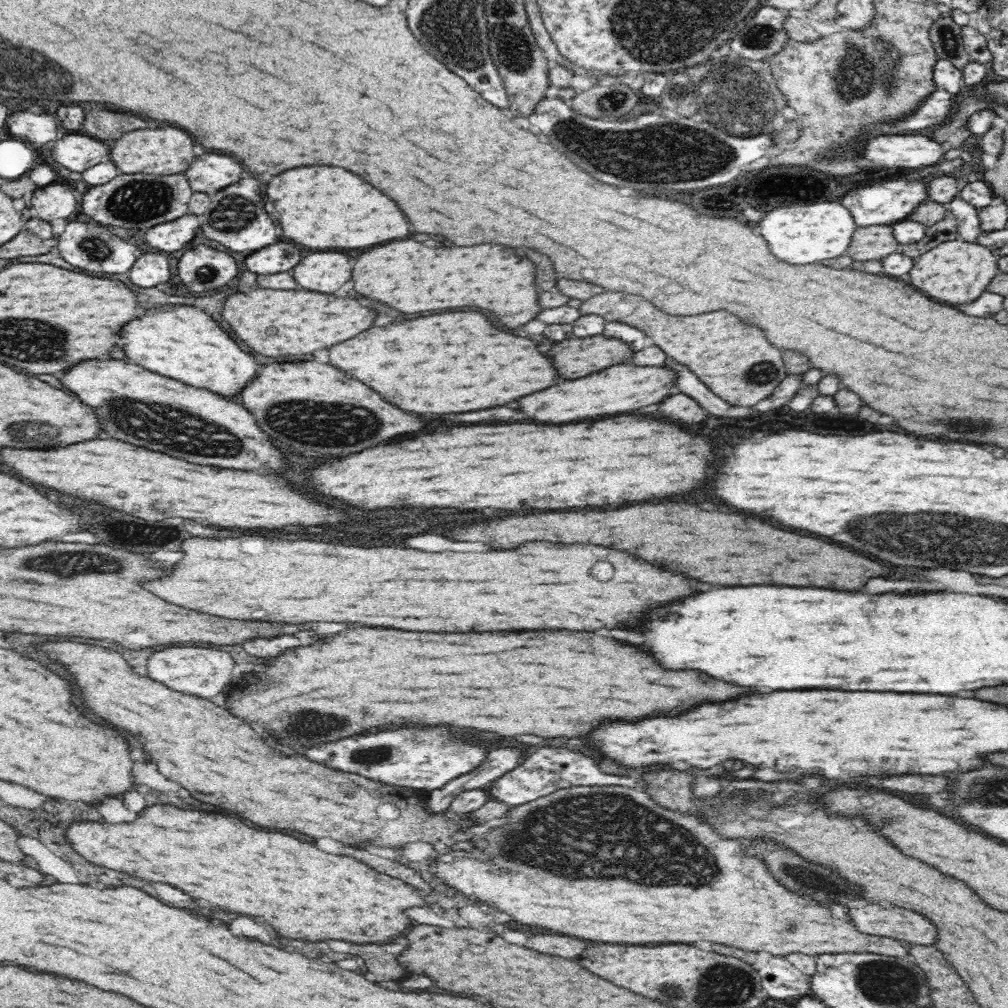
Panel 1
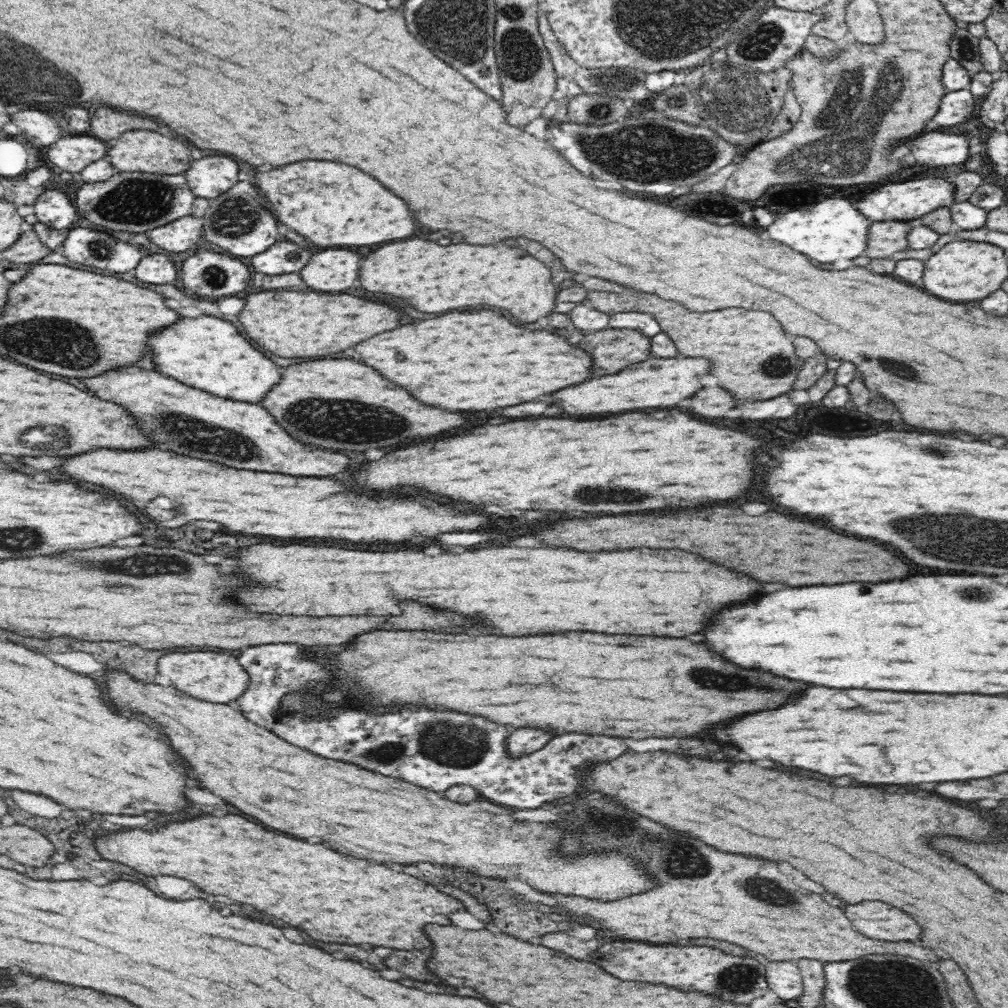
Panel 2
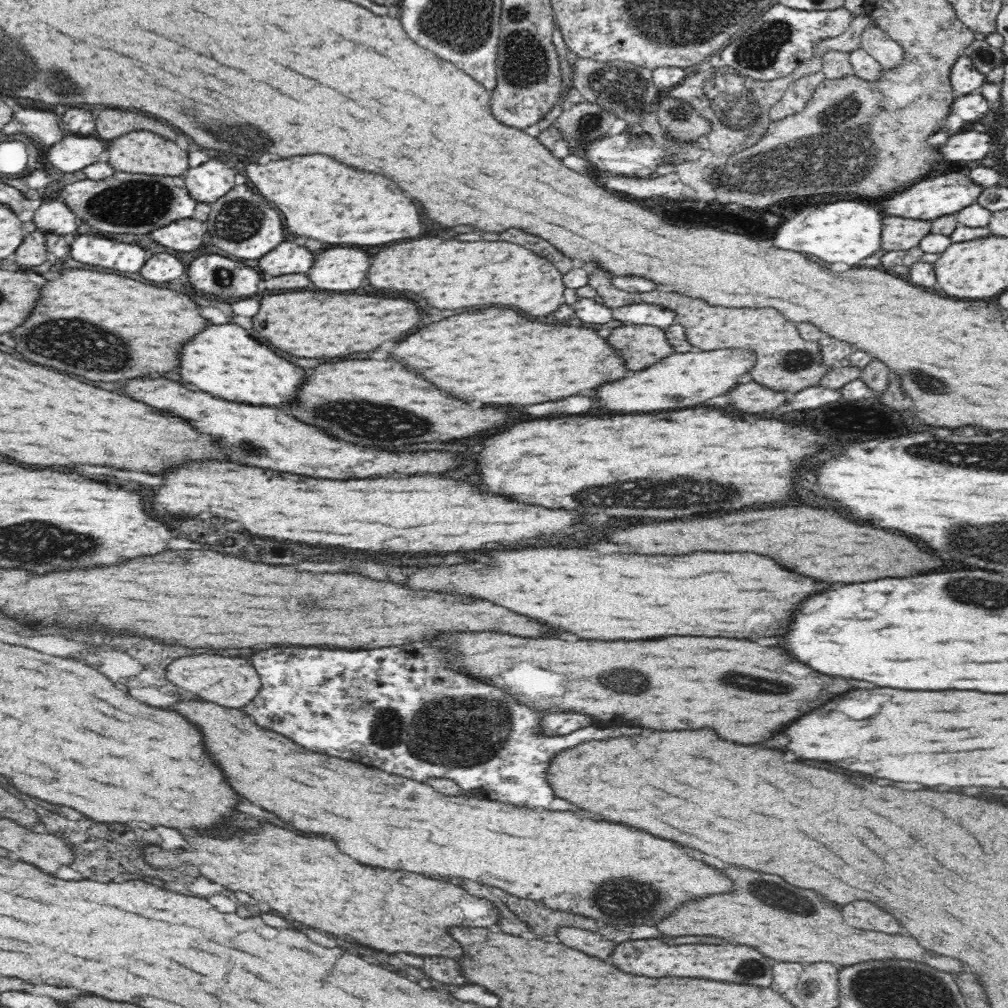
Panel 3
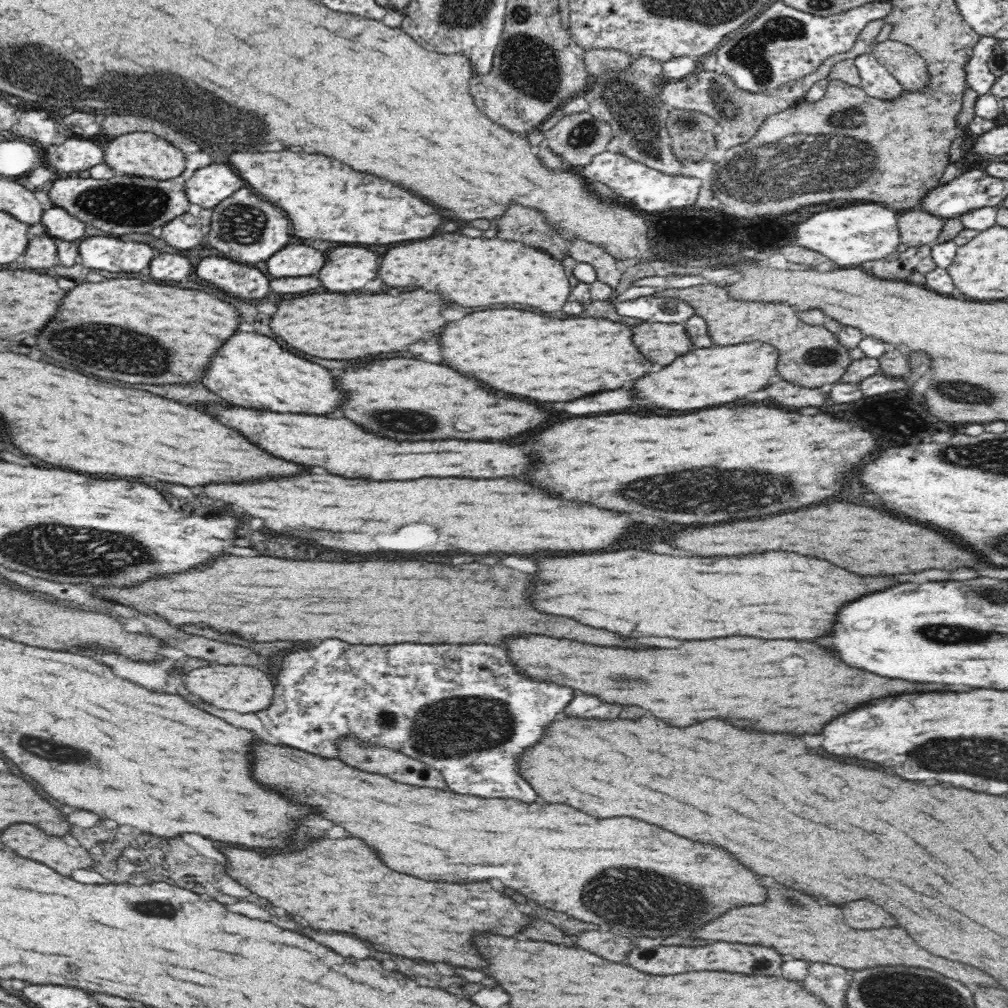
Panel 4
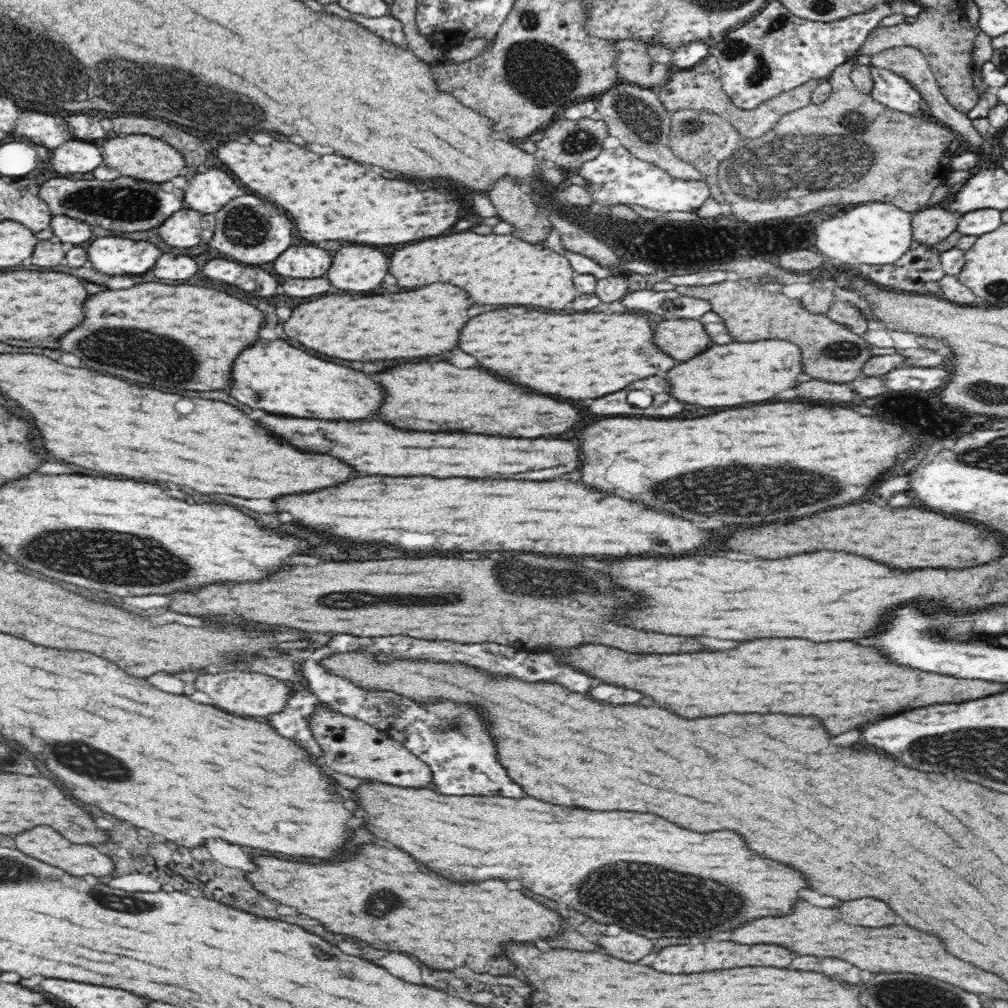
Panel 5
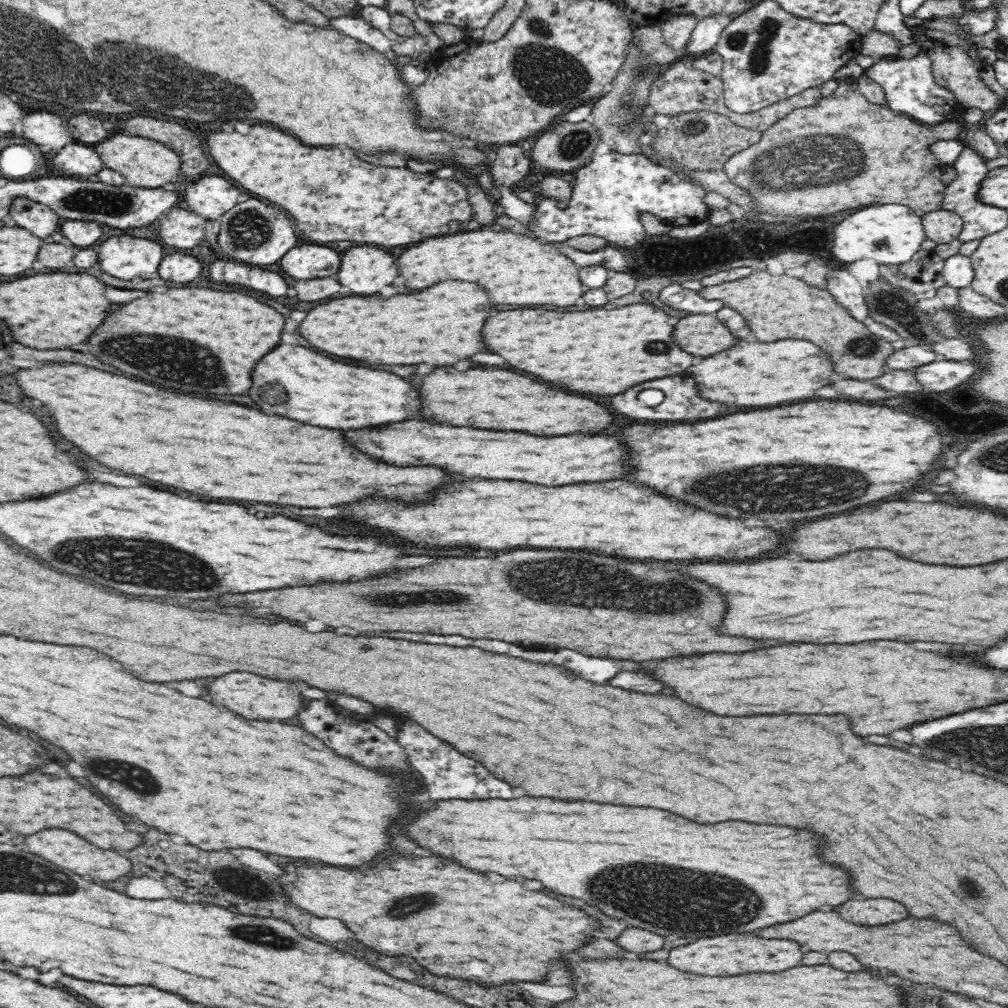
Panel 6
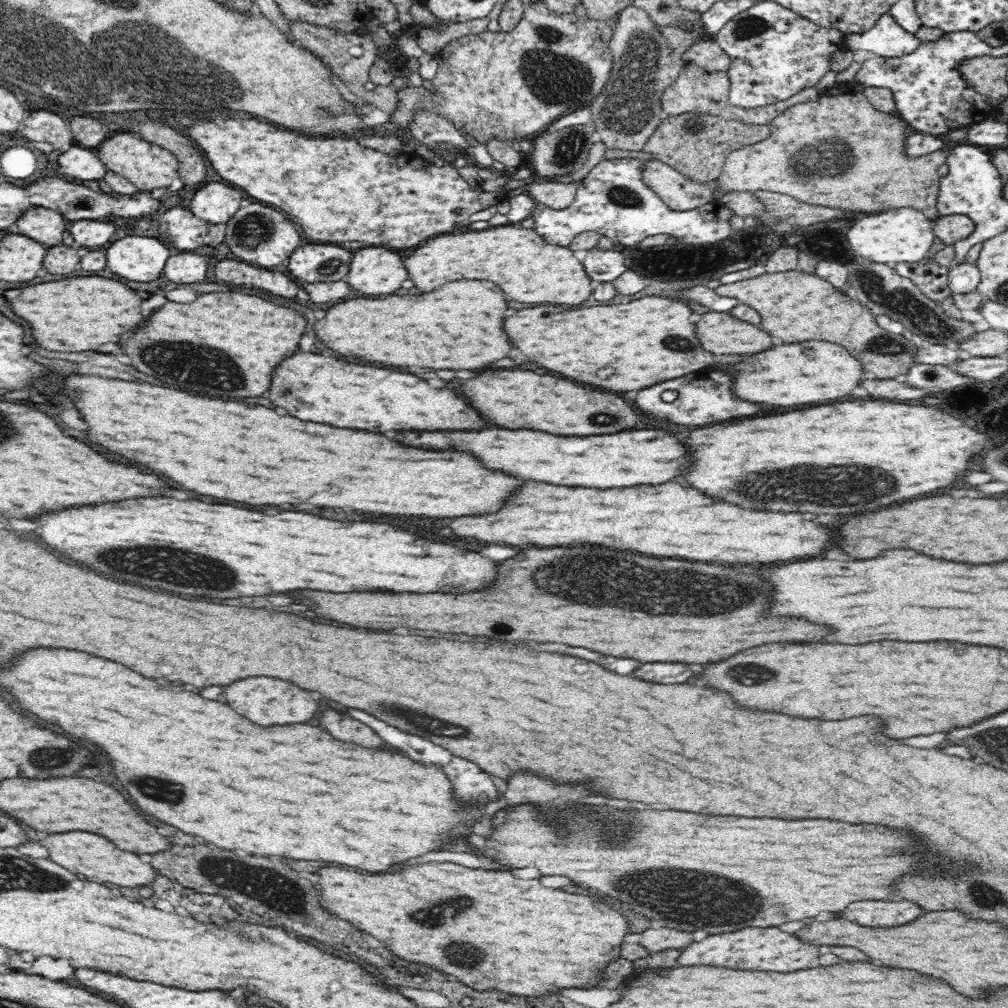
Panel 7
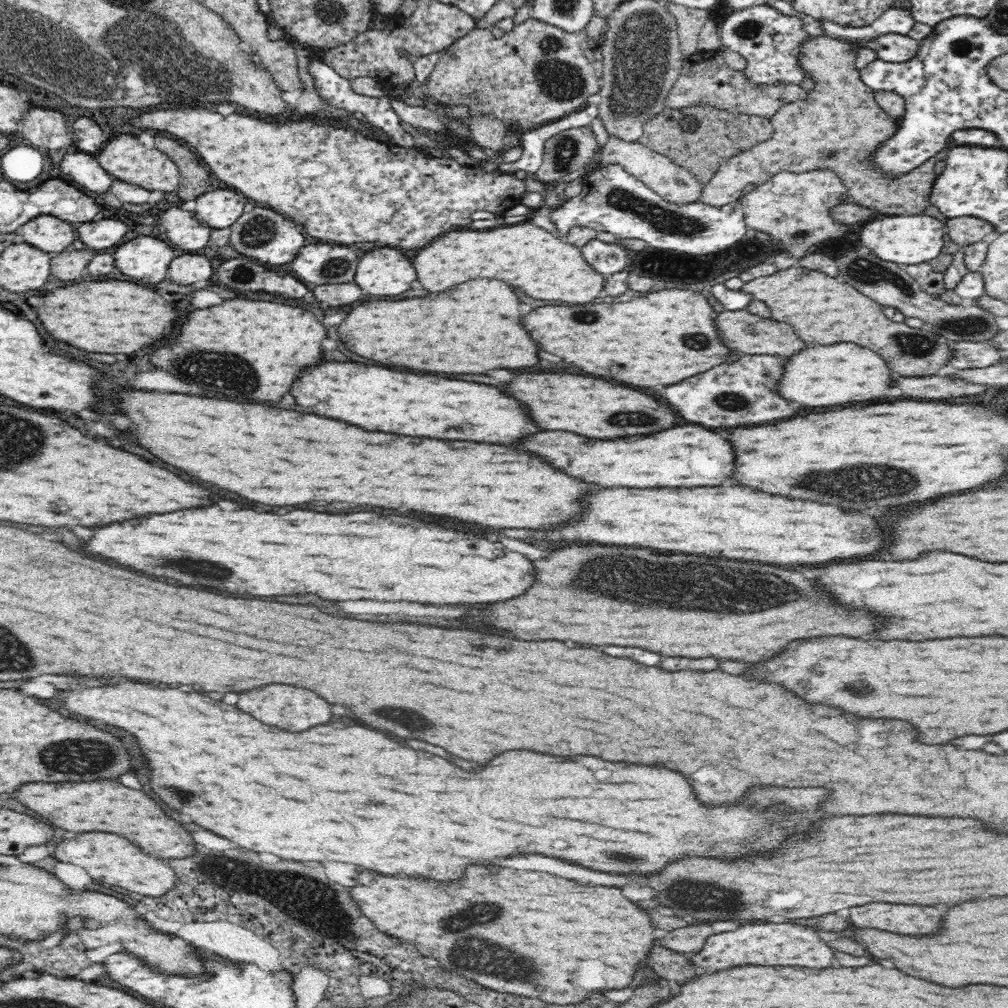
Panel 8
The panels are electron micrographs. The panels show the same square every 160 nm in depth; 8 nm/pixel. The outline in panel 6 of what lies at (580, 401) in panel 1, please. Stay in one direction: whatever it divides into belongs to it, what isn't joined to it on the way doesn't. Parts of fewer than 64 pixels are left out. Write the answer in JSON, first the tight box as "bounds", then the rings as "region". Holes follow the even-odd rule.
{"bounds":[686,339,832,406],"region":[[[784,339],[780,342],[737,342],[730,350],[702,358],[686,370],[698,384],[700,396],[710,402],[736,406],[778,406],[814,398],[816,390],[832,382],[830,358],[812,342]]]}

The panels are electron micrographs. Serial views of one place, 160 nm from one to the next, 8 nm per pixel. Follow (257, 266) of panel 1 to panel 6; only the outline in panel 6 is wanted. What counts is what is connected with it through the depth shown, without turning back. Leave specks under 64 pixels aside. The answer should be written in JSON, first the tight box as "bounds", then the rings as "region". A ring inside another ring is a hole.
{"bounds":[280,246,340,280],"region":[[[296,246],[280,260],[280,268],[298,280],[332,276],[340,268],[340,256],[326,246]]]}

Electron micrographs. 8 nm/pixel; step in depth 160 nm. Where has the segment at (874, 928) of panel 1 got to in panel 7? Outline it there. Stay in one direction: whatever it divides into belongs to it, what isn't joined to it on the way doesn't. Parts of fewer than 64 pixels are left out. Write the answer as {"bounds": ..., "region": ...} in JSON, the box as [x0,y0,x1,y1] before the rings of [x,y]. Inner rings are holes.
{"bounds":[842,900,924,926],"region":[[[862,900],[852,902],[842,912],[844,918],[862,926],[900,926],[916,920],[924,912],[912,902],[886,902],[886,900]]]}

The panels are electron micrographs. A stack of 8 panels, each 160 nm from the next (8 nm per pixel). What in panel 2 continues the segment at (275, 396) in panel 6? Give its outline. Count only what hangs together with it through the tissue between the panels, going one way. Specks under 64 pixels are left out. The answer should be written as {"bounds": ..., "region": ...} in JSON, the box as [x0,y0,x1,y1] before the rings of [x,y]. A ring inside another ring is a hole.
{"bounds":[152,316,280,402],"region":[[[214,316],[180,318],[176,324],[166,326],[152,336],[152,348],[154,366],[162,374],[214,396],[240,402],[260,402],[262,396],[280,380],[280,372],[274,362],[252,348],[232,323]]]}

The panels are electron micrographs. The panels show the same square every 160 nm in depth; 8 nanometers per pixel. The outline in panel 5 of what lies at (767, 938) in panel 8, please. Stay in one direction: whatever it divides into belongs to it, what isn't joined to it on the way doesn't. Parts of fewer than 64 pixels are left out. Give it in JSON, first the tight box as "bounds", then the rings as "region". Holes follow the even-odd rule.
{"bounds":[650,942,796,974],"region":[[[700,942],[696,946],[688,943],[686,946],[668,945],[654,954],[650,966],[658,972],[668,974],[694,974],[694,972],[710,972],[710,970],[726,970],[726,968],[740,968],[740,966],[774,966],[774,968],[788,968],[796,956],[776,944],[756,944],[756,946],[742,946],[734,942]]]}

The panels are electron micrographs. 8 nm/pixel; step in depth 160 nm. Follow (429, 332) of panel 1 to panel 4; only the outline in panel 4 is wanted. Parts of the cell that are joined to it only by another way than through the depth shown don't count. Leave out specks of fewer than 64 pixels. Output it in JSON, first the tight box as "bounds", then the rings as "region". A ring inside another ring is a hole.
{"bounds":[436,308,652,402],"region":[[[500,308],[500,310],[482,310],[464,316],[462,320],[448,322],[444,330],[436,336],[438,346],[444,356],[444,364],[452,366],[460,374],[472,374],[482,384],[490,388],[518,396],[530,398],[536,402],[568,402],[582,398],[594,392],[622,388],[628,380],[636,380],[652,368],[652,362],[646,360],[636,346],[632,344],[631,326],[610,320],[596,318],[544,318],[532,312]]]}

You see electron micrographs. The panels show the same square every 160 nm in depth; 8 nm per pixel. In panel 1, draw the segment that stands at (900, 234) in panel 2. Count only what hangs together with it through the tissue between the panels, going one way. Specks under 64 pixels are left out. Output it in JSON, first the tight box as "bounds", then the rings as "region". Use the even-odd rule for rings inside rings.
{"bounds":[848,225,899,260],"region":[[[890,225],[858,227],[852,235],[848,256],[854,260],[879,260],[897,251],[899,243],[894,239]]]}

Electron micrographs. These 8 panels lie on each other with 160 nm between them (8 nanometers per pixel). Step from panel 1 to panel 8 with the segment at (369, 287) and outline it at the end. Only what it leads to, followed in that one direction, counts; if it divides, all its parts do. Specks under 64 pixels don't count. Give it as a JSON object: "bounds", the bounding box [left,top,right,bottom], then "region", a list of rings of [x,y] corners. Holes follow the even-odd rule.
{"bounds":[412,224,605,304],"region":[[[534,224],[502,226],[502,228],[488,230],[488,232],[476,232],[476,230],[472,230],[472,232],[448,232],[444,238],[438,238],[438,240],[436,240],[436,242],[432,242],[428,248],[420,250],[420,252],[418,252],[418,256],[412,260],[412,264],[414,264],[416,272],[418,272],[418,280],[420,280],[420,282],[422,282],[422,286],[424,286],[426,290],[430,290],[430,292],[444,292],[444,290],[448,290],[448,288],[452,288],[452,286],[456,286],[456,284],[462,284],[462,282],[466,282],[466,280],[474,280],[474,278],[498,278],[498,280],[508,282],[510,286],[520,288],[524,294],[528,294],[528,296],[530,296],[530,298],[534,298],[534,300],[554,300],[554,302],[556,302],[556,300],[560,300],[560,302],[568,302],[568,304],[586,304],[586,302],[592,302],[594,298],[598,298],[600,290],[604,288],[605,280],[605,277],[602,278],[602,274],[592,269],[589,264],[586,264],[586,259],[582,256],[581,249],[579,247],[566,243],[563,238],[560,238],[560,240],[558,240],[558,238],[554,238],[550,232],[546,232],[546,230],[542,230],[542,228],[538,228],[538,226],[534,226]]]}

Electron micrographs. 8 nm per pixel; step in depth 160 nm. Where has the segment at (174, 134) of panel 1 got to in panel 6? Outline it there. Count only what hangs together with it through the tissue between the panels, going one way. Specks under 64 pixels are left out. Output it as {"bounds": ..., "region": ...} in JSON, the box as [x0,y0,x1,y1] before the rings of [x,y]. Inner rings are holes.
{"bounds":[94,134,180,188],"region":[[[116,134],[104,140],[102,144],[96,144],[94,148],[100,154],[103,164],[106,164],[110,170],[118,170],[126,179],[126,183],[132,186],[160,188],[165,183],[175,182],[180,177],[180,158],[172,150],[168,150],[163,142],[158,142],[153,138]]]}

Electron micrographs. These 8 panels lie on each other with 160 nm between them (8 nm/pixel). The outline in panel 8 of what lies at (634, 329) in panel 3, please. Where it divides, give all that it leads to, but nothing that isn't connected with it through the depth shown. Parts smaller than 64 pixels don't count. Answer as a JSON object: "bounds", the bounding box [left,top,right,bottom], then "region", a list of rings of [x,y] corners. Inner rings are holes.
{"bounds":[714,309,804,356],"region":[[[746,309],[717,313],[714,317],[714,327],[720,330],[720,340],[728,348],[749,355],[792,356],[804,348],[804,342],[796,336],[792,325],[750,314]]]}

